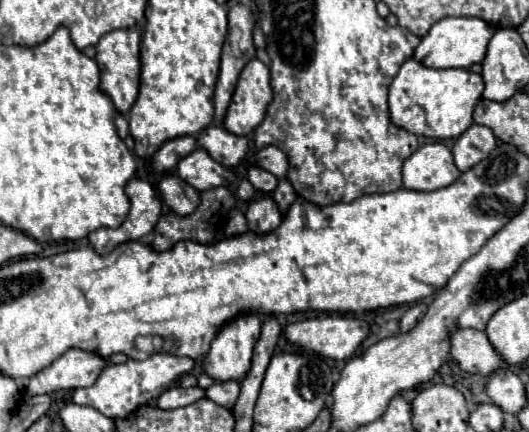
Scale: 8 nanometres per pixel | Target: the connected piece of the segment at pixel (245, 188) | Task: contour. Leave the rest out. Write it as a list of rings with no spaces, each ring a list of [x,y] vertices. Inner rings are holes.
[[[247,178],[239,182],[239,186],[237,186],[237,196],[239,196],[241,200],[247,200],[247,202],[249,202],[255,194],[257,194],[257,190],[251,186],[251,182],[249,182]]]

